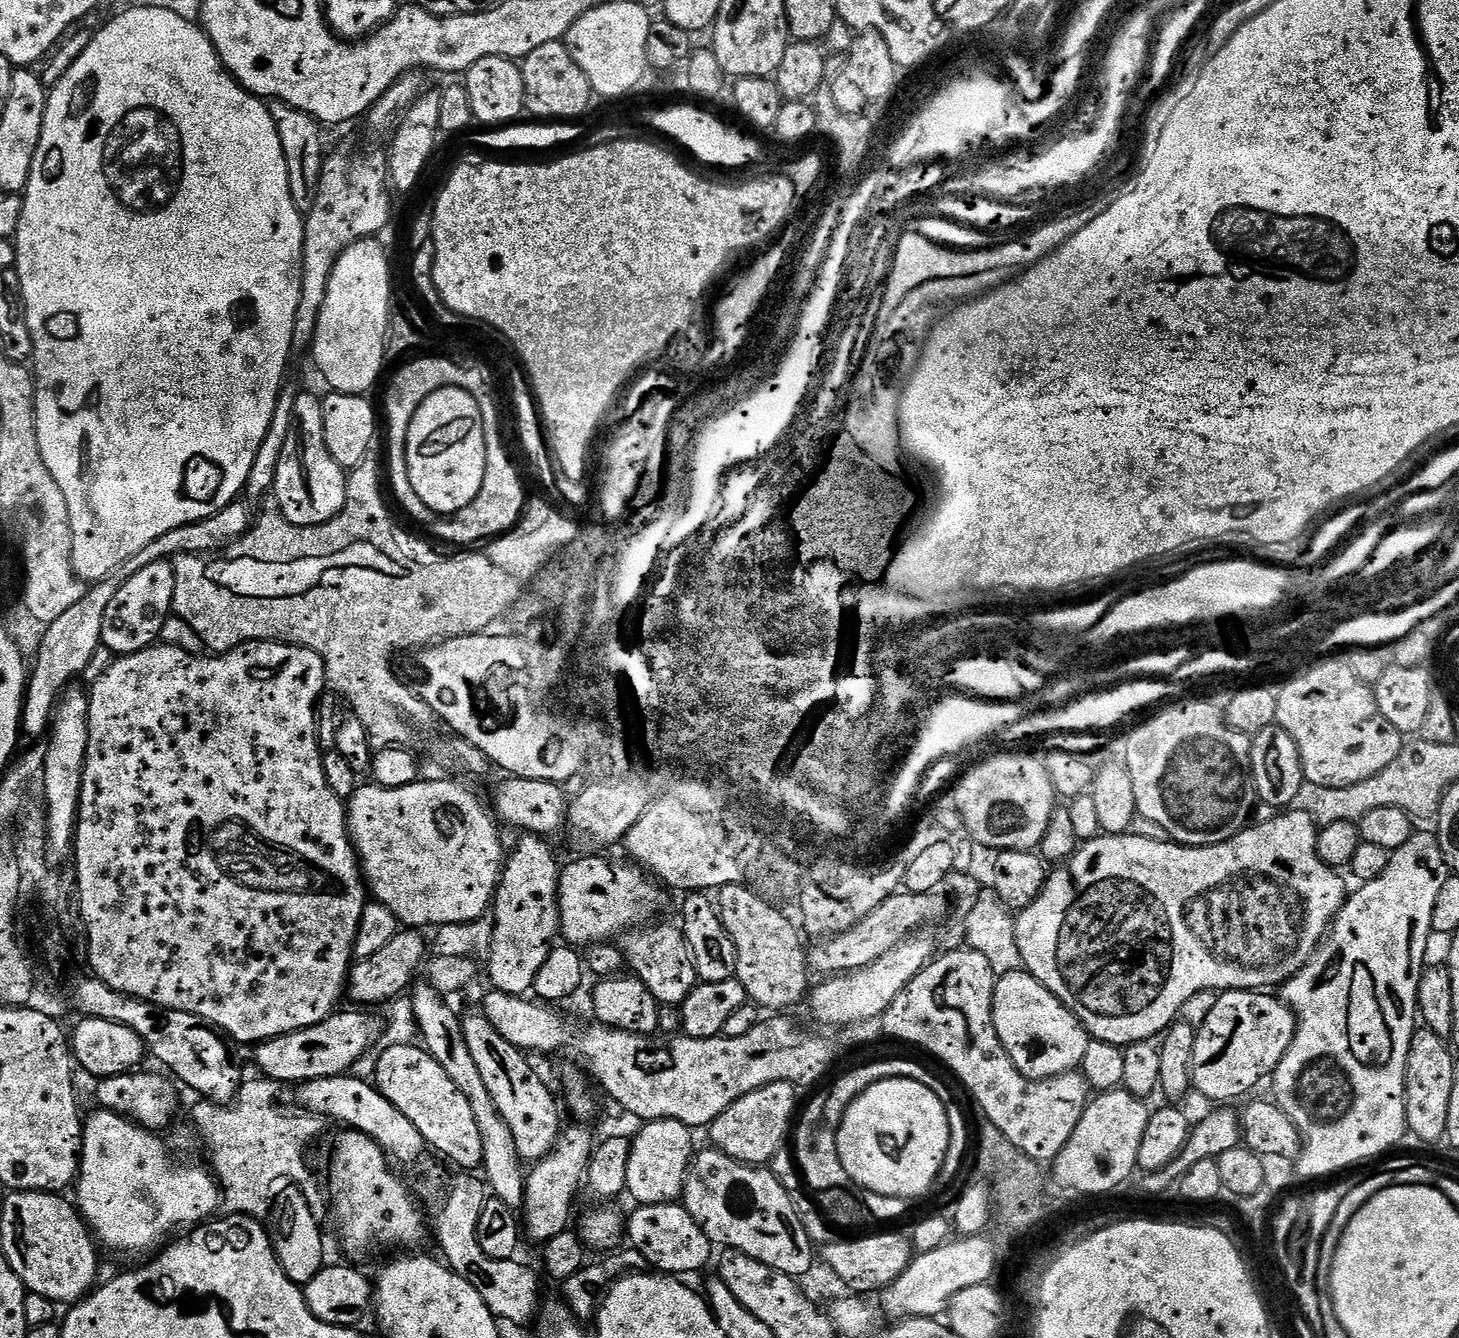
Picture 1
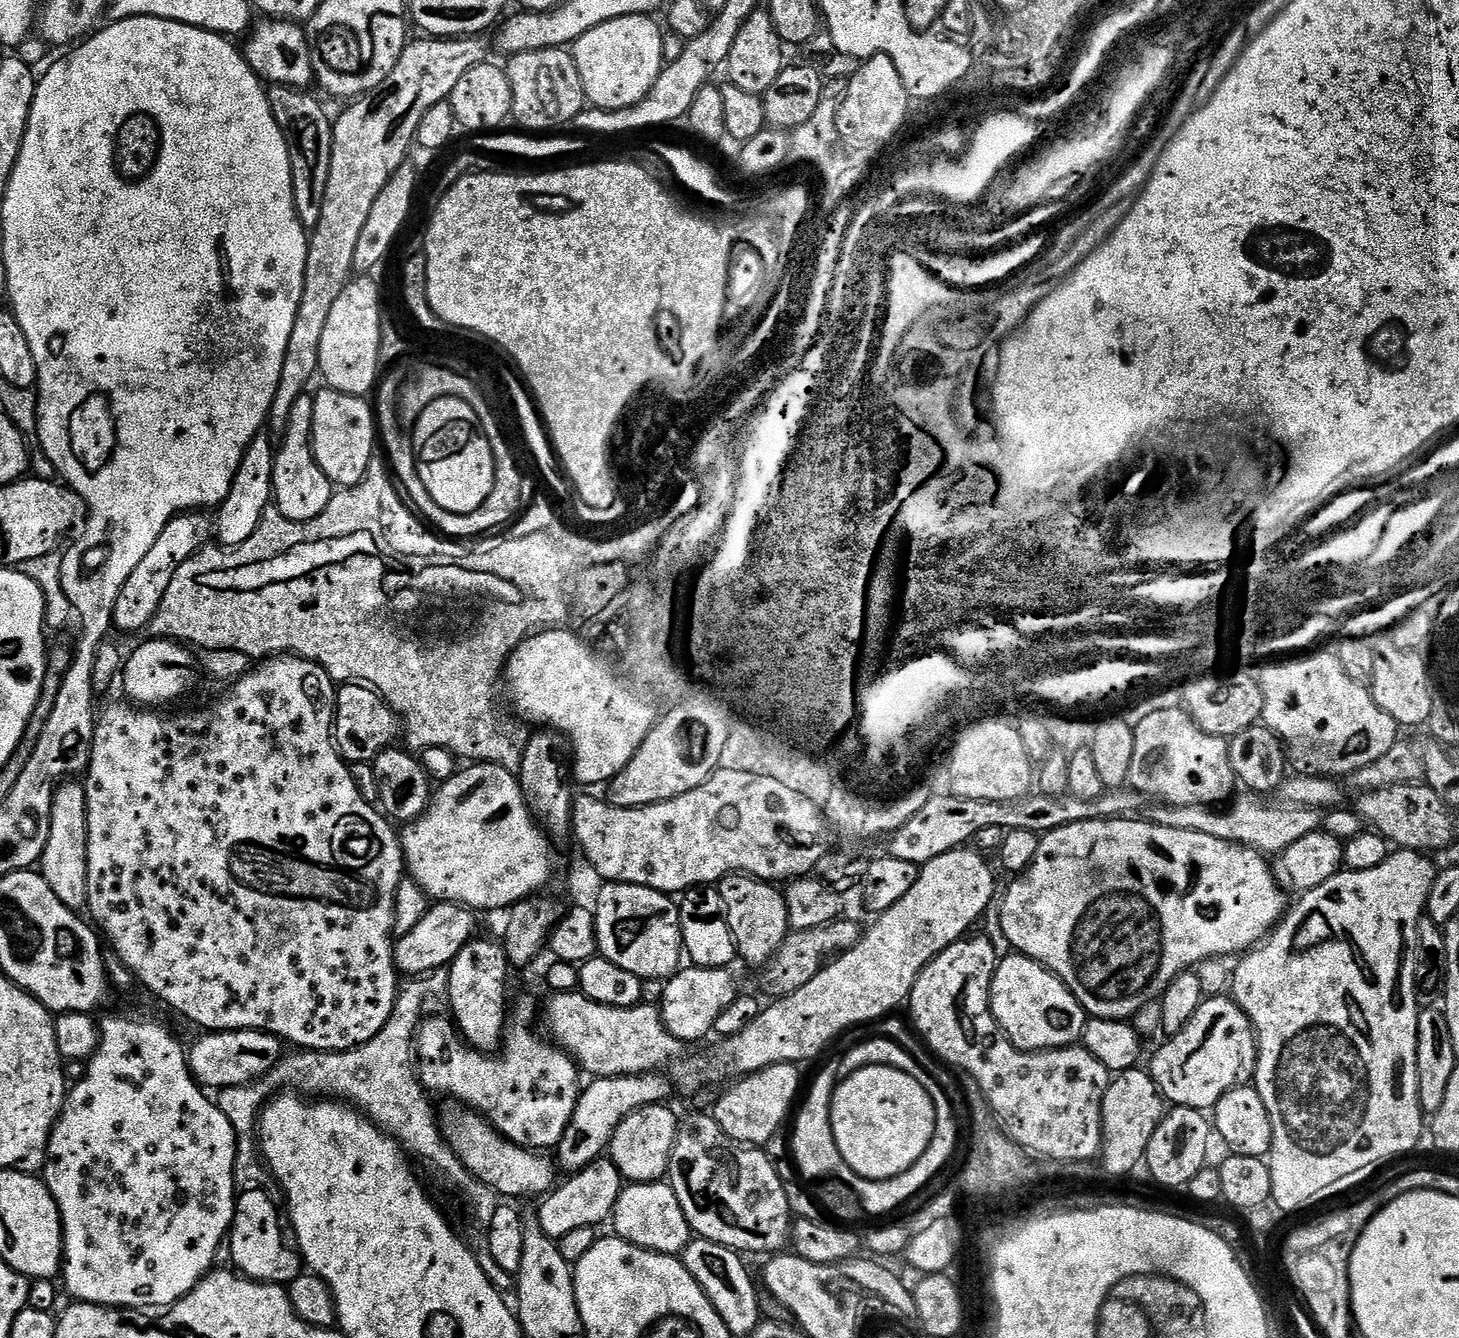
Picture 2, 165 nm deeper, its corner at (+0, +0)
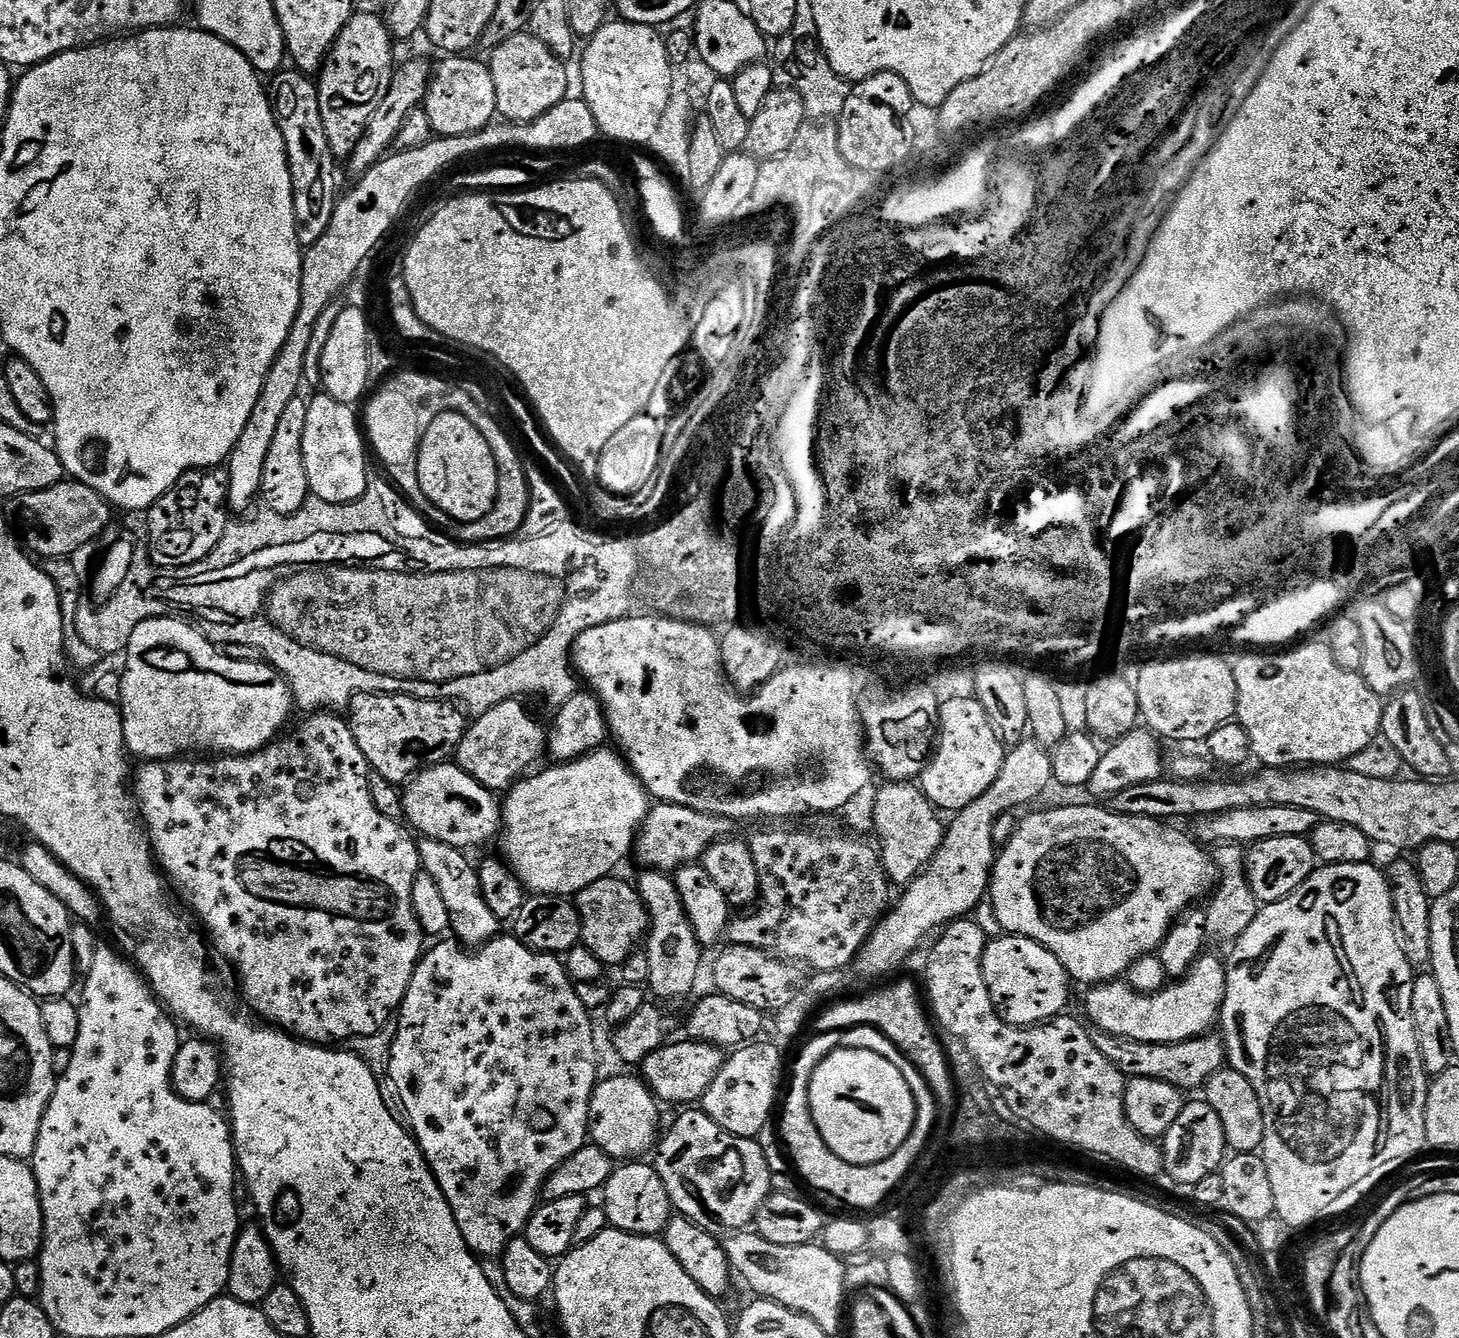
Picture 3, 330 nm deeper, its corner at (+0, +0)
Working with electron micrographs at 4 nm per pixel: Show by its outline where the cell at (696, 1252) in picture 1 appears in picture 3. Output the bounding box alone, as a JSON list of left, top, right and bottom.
[602,1162,673,1237]

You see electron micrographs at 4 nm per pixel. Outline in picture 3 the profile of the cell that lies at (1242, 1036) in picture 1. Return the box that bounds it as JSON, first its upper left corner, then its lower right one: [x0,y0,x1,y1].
[1091,1027,1226,1090]

